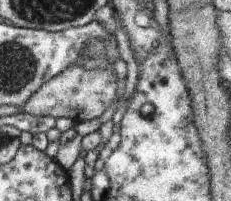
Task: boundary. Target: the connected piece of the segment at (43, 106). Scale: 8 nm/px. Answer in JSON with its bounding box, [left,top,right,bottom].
[21,63,117,123]

